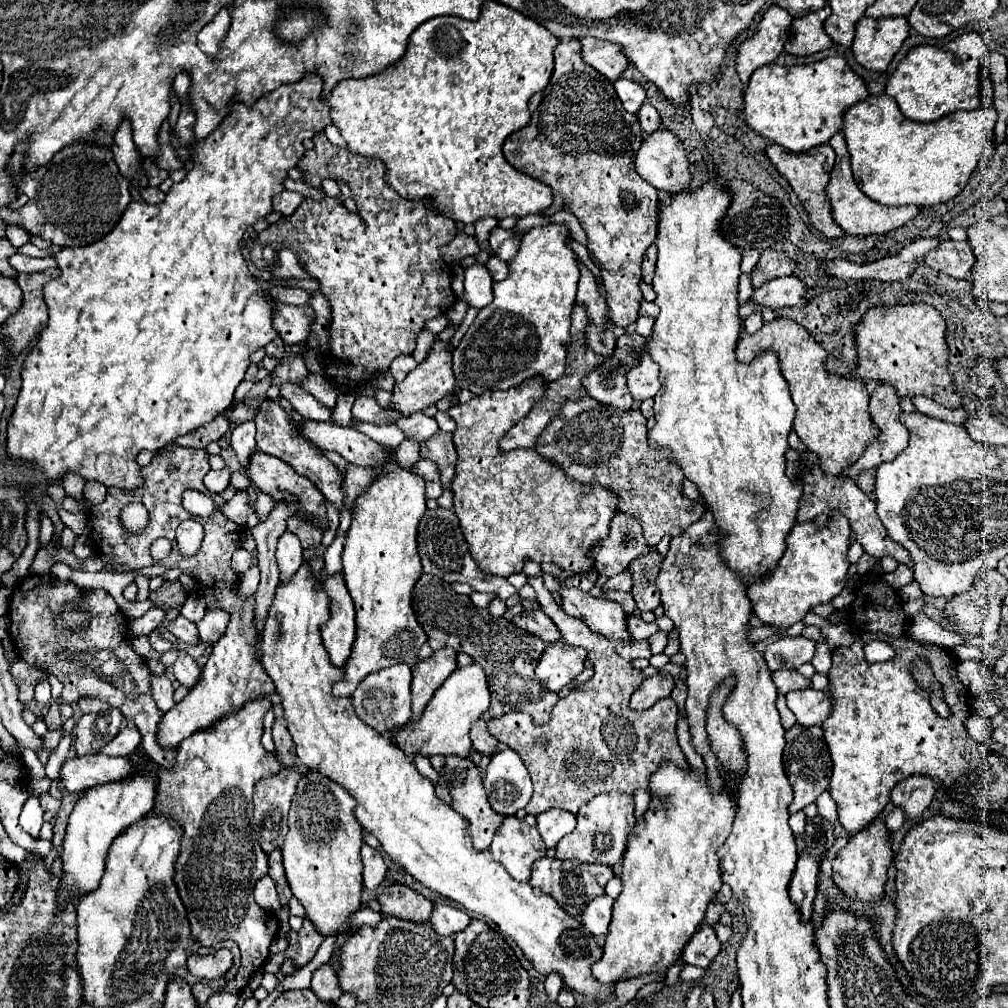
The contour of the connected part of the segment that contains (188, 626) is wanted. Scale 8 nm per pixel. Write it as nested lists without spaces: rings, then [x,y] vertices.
[[[178,616],[176,620],[172,622],[166,622],[166,630],[170,634],[174,634],[176,638],[180,638],[182,642],[188,642],[188,644],[196,644],[198,642],[198,634],[196,634],[196,624],[186,620],[184,616]]]

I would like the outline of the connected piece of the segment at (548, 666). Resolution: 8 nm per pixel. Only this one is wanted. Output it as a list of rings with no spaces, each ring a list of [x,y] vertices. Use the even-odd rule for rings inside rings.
[[[548,644],[536,666],[536,678],[550,690],[560,692],[584,670],[586,650],[568,644]]]

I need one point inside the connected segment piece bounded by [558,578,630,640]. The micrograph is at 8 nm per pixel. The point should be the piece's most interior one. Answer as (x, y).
(606, 617)

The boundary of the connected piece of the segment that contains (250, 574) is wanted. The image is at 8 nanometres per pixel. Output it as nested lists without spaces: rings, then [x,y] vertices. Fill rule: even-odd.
[[[252,566],[252,568],[250,568],[248,572],[244,572],[242,578],[240,578],[240,586],[238,586],[240,594],[242,594],[242,596],[254,594],[254,590],[258,588],[258,580],[260,580],[260,570],[258,570],[258,566]]]

